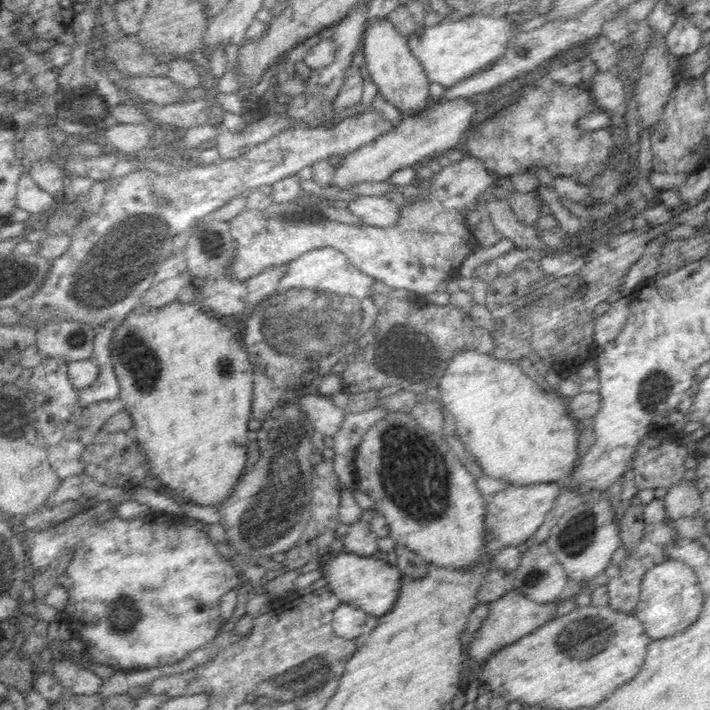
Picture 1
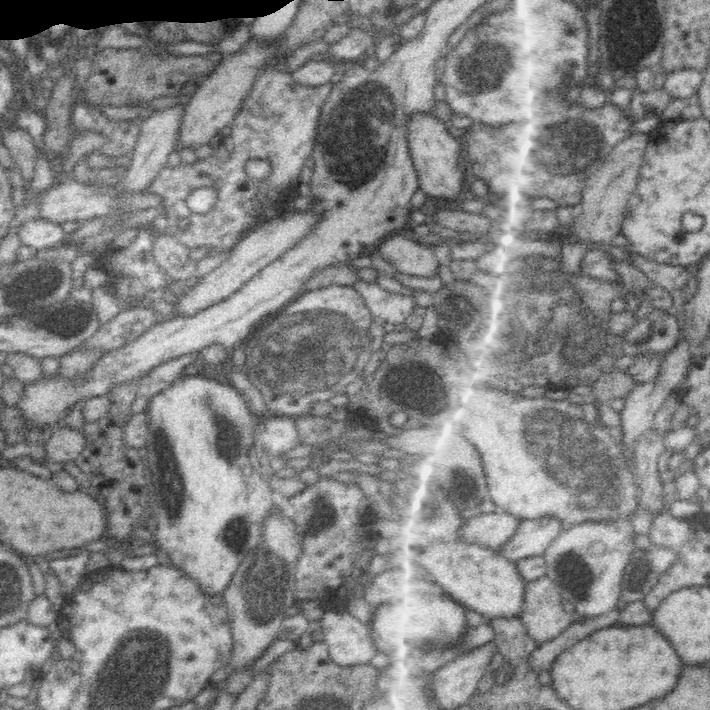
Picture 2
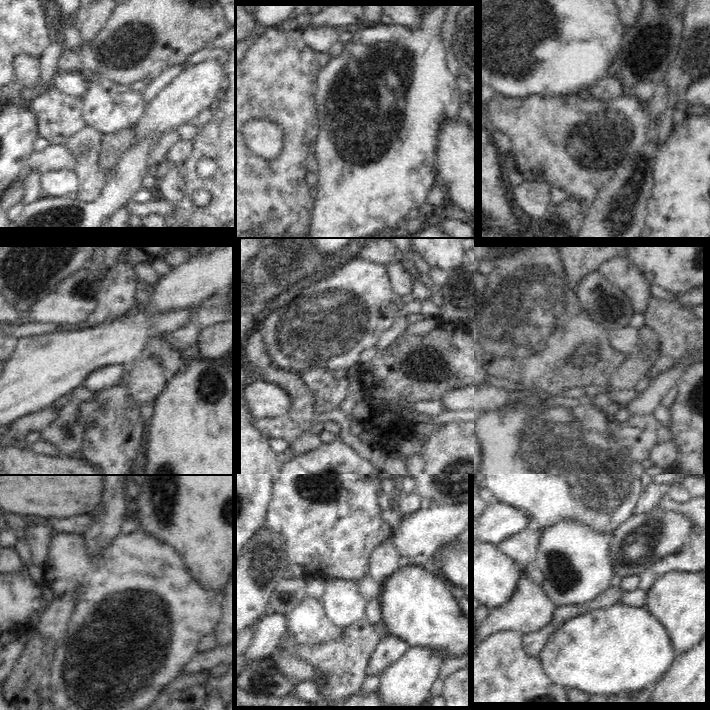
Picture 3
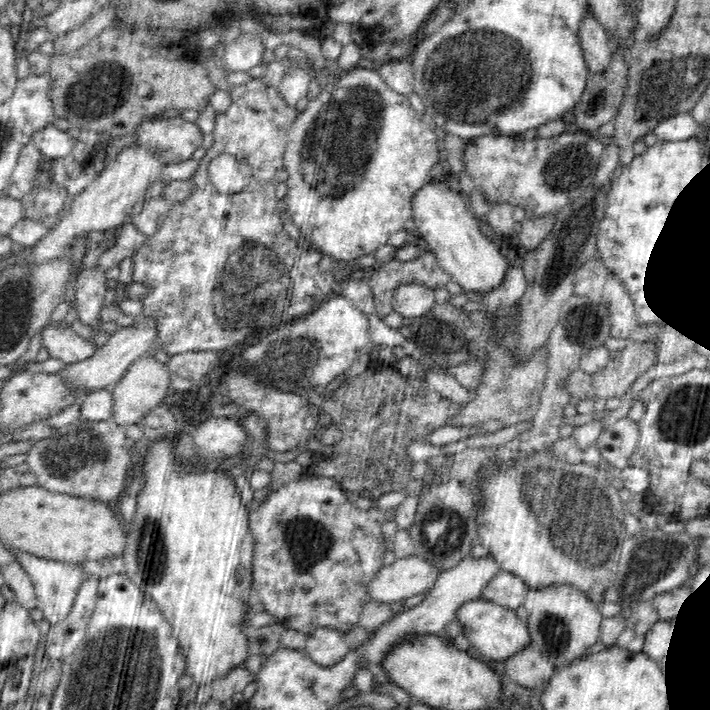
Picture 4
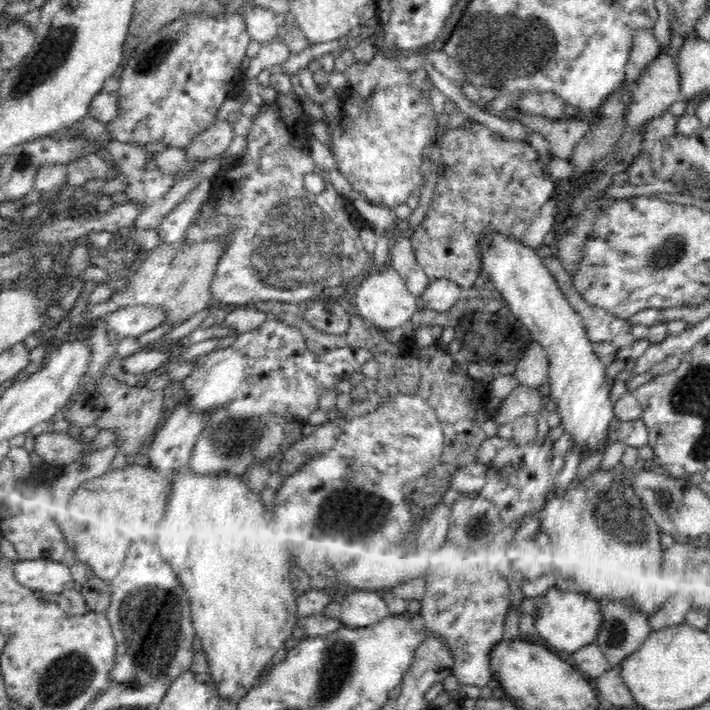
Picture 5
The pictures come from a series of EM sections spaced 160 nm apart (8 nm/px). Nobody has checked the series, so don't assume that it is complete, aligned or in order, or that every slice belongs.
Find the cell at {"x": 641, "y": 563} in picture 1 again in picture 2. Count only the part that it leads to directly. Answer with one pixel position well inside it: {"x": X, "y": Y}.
{"x": 707, "y": 549}

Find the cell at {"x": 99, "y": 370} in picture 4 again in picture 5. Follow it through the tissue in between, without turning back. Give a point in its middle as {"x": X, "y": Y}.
{"x": 32, "y": 401}

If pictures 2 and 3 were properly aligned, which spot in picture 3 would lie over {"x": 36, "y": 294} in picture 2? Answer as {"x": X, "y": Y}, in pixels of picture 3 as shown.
{"x": 42, "y": 257}

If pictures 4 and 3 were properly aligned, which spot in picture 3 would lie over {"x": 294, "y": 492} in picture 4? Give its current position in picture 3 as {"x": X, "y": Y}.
{"x": 322, "y": 453}

